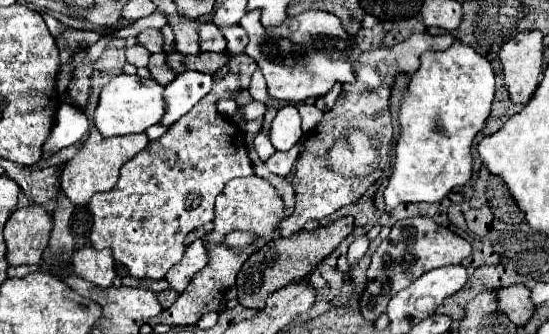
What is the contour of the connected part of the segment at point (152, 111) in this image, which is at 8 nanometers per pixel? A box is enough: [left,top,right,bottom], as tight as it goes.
[94,74,164,138]

